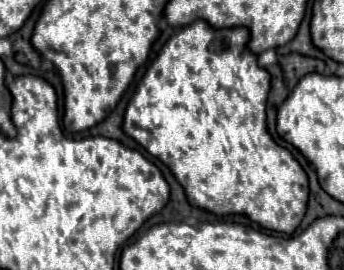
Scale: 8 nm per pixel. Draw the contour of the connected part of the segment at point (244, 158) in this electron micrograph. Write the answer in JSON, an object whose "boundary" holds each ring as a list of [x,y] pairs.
{"boundary":[[[196,20],[194,24],[190,24],[190,26],[182,28],[180,32],[176,32],[166,42],[166,46],[160,50],[160,54],[156,56],[156,60],[150,64],[150,68],[144,74],[144,78],[136,86],[136,92],[134,92],[132,100],[128,102],[128,108],[126,108],[126,114],[124,114],[124,132],[128,136],[132,136],[138,144],[142,144],[152,156],[160,158],[172,170],[172,174],[176,176],[176,180],[186,190],[186,196],[188,196],[190,204],[200,206],[204,210],[210,210],[212,214],[218,214],[218,216],[224,216],[224,214],[246,214],[254,222],[258,222],[260,226],[264,226],[268,230],[292,234],[298,228],[298,224],[302,222],[304,214],[306,214],[310,182],[308,182],[308,174],[298,164],[298,160],[292,156],[292,152],[288,148],[278,146],[274,142],[274,138],[268,134],[268,126],[266,126],[266,102],[268,102],[268,92],[270,92],[270,80],[272,78],[258,64],[258,54],[254,54],[248,48],[248,40],[250,40],[250,30],[248,28],[212,28],[206,20]]]}

